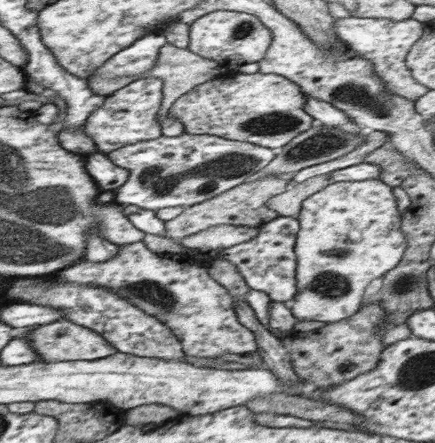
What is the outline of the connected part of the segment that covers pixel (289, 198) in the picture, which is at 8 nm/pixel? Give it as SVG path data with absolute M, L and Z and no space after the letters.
M329 174L316 176L290 186L284 194L278 194L269 202L269 208L275 210L280 216L298 217L301 211L302 202L316 194L318 190L326 188L330 183Z

